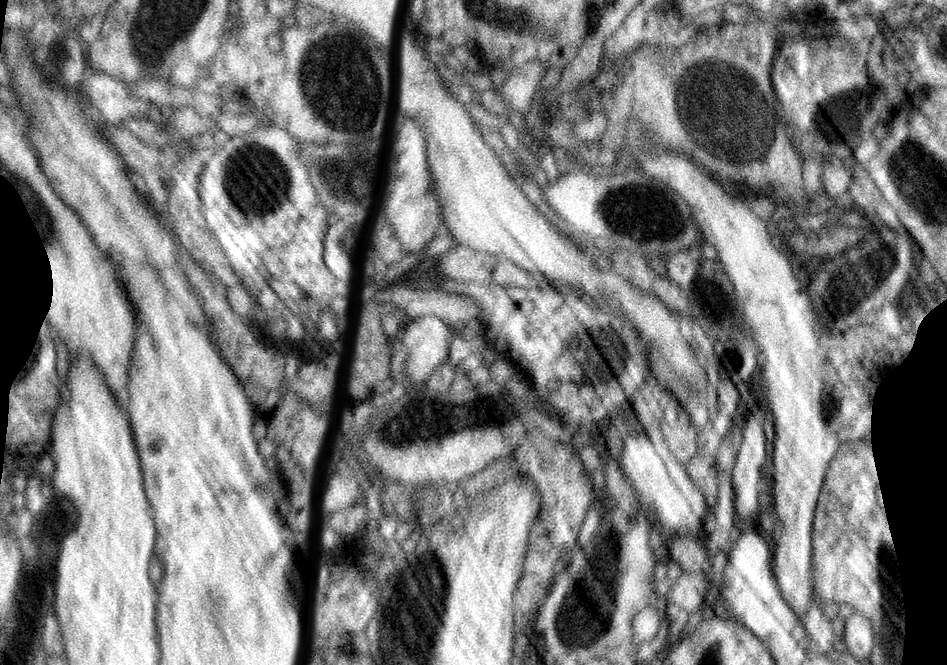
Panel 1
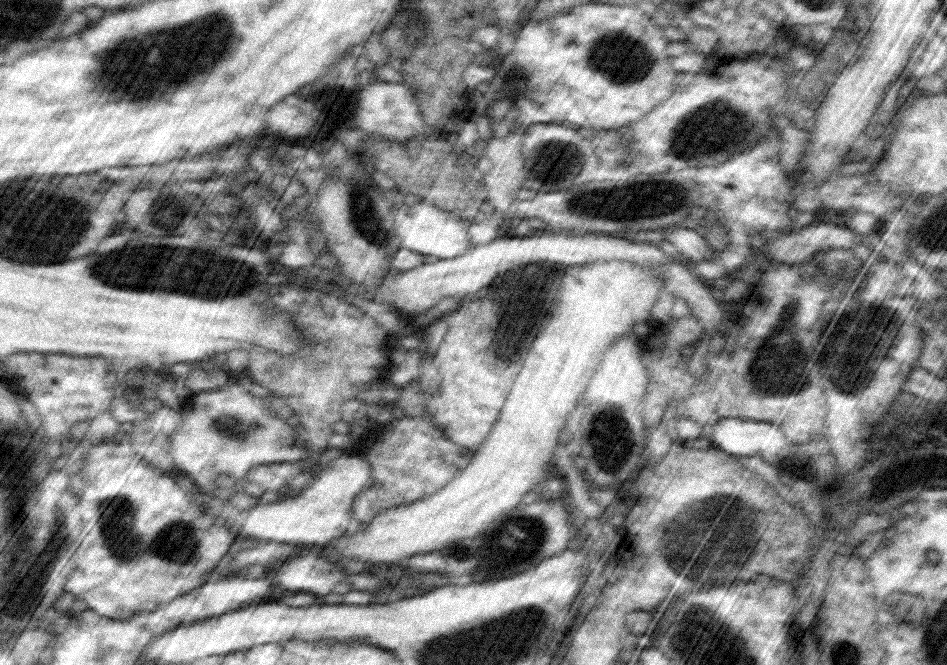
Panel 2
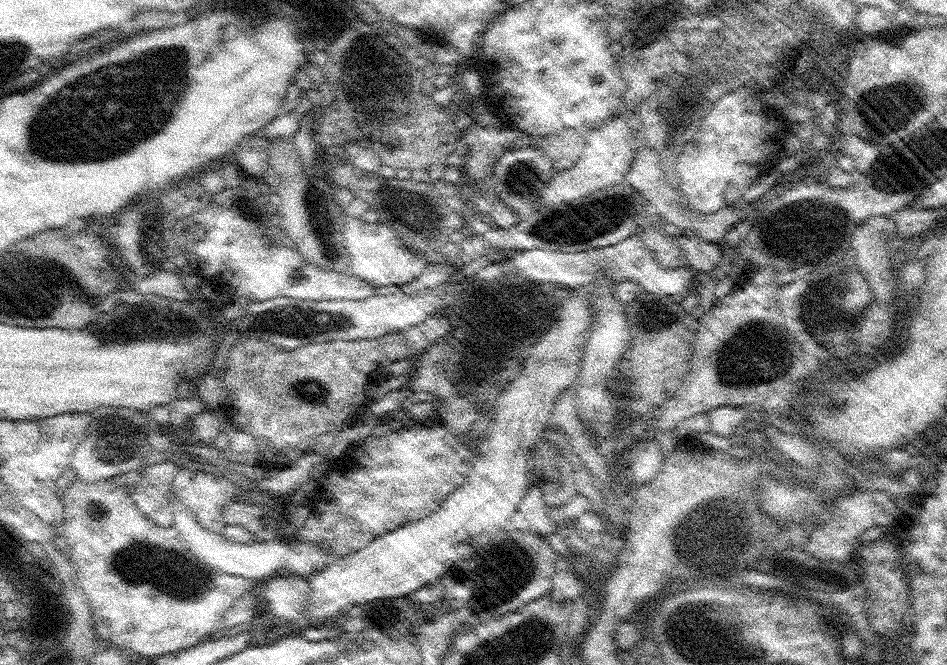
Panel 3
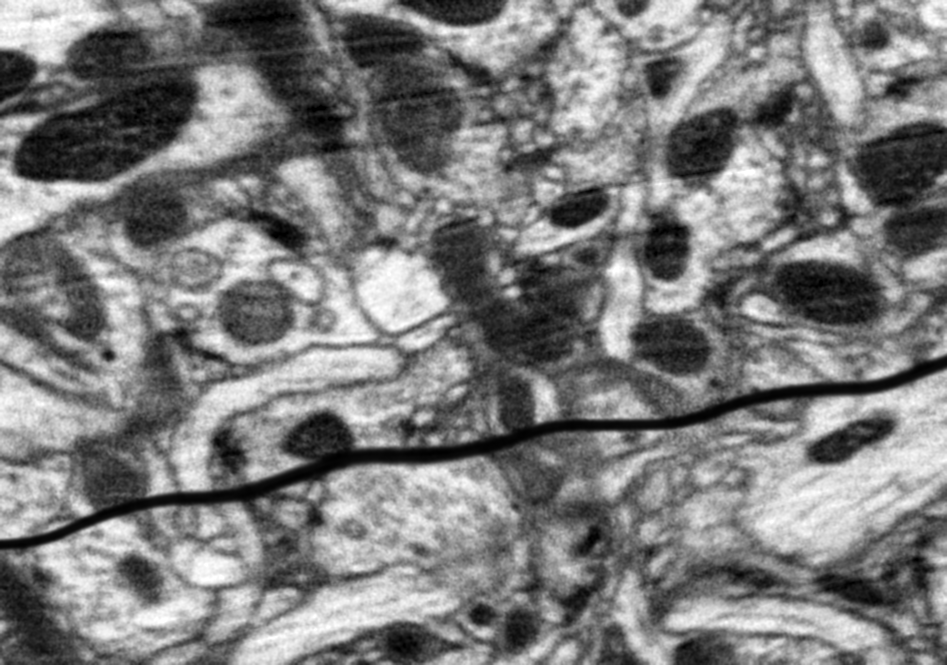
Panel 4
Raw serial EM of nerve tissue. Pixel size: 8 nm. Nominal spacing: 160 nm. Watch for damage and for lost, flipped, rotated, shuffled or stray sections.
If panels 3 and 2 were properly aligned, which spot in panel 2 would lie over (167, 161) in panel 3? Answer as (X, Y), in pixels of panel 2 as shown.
(200, 119)

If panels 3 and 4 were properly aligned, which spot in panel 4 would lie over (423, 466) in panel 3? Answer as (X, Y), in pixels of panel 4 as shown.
(433, 479)

